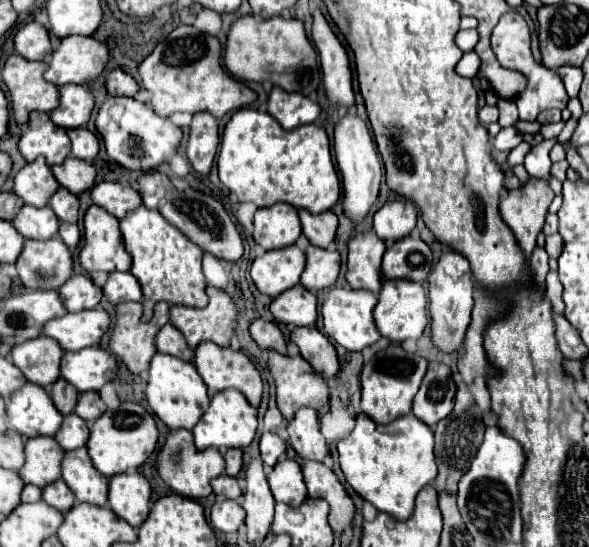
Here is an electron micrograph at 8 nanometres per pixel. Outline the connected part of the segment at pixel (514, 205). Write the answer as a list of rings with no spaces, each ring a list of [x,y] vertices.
[[[529,177],[529,181],[521,183],[521,187],[509,189],[505,199],[499,203],[501,217],[513,229],[527,259],[537,245],[535,239],[543,229],[543,221],[553,197],[555,193],[547,179]]]

